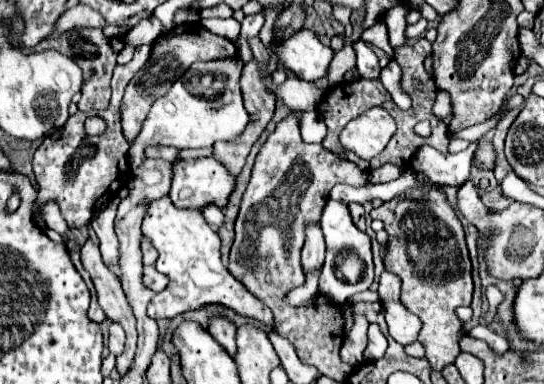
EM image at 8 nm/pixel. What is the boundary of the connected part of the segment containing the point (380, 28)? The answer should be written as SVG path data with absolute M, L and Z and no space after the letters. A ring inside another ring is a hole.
M379 20L371 28L363 30L361 38L363 38L363 42L369 42L369 44L381 48L393 60L393 48L389 44L389 30L387 30L387 24L383 20Z

